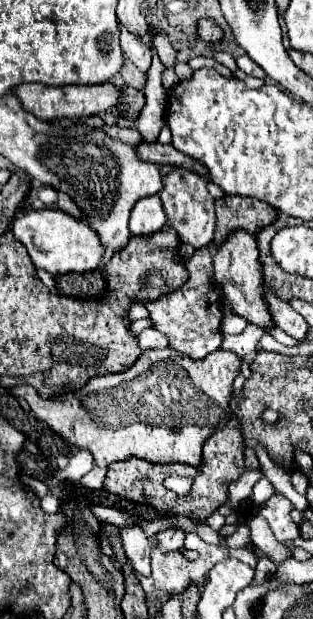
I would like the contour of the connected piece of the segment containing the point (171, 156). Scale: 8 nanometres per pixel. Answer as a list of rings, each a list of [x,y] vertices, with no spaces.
[[[142,142],[142,144],[138,144],[138,154],[140,154],[140,158],[144,158],[148,162],[154,162],[154,164],[174,164],[174,166],[186,168],[186,170],[196,172],[196,174],[204,176],[206,180],[210,180],[208,170],[204,170],[204,166],[200,166],[200,162],[180,154],[172,144],[164,146],[164,144],[158,144],[158,142],[154,142],[154,144]]]

